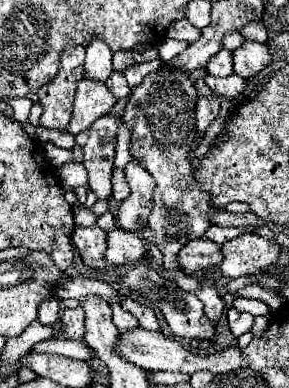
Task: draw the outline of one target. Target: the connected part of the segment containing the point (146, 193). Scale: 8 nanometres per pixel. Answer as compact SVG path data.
M131 160L125 166L125 180L131 188L131 194L117 208L117 226L123 230L143 230L147 228L147 218L153 208L153 188L155 180L141 168L137 160Z

